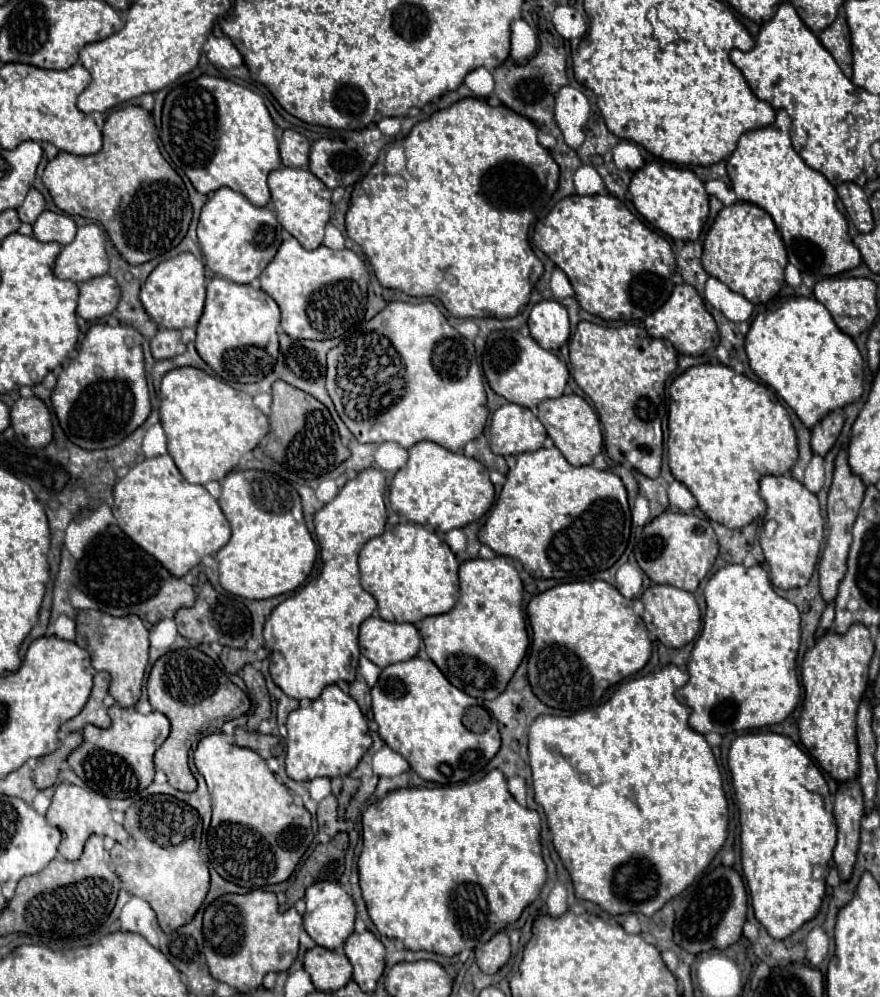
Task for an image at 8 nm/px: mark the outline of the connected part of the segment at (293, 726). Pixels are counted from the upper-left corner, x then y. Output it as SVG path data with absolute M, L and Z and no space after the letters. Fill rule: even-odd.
M330 684L308 706L300 706L288 714L286 738L286 774L292 780L312 780L318 776L346 776L372 746L366 720L354 698Z

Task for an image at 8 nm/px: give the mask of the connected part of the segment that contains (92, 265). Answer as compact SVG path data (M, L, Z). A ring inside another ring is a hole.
M96 224L78 228L74 242L62 246L54 272L62 280L86 282L108 272L104 234Z

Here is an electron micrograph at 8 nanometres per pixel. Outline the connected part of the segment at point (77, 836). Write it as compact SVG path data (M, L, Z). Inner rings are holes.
M60 784L52 796L52 804L46 812L46 820L50 824L54 824L60 832L62 832L62 842L58 846L58 852L66 858L66 860L78 860L78 856L82 856L82 848L84 842L88 840L88 836L92 834L100 834L100 836L110 836L120 844L126 844L132 836L112 820L112 810L108 806L108 798L90 790L90 788L80 788L74 784Z

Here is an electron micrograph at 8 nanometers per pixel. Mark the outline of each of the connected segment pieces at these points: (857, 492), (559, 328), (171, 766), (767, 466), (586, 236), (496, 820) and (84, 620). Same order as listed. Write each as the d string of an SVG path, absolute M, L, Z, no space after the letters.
M842 448L836 456L836 464L834 464L834 480L830 486L830 494L828 494L828 526L830 526L830 536L828 536L828 544L826 550L820 558L818 564L818 574L820 574L820 594L826 602L832 602L838 594L838 586L846 576L846 560L848 560L848 550L852 544L852 536L850 536L850 528L854 526L854 520L858 516L858 508L862 504L862 496L864 496L864 482L858 474L854 474L850 470L848 464L848 452L846 448Z
M556 300L538 302L528 318L530 336L546 350L558 350L570 338L566 308Z
M196 648L172 650L158 658L150 670L146 690L152 710L162 712L172 724L170 736L154 754L154 764L168 776L168 782L174 788L192 792L196 790L196 778L188 768L188 752L192 748L192 742L210 730L220 728L224 722L246 714L250 710L250 700L238 686L228 680L228 676L216 666L210 656Z
M698 364L676 376L670 384L668 434L668 464L674 478L688 486L710 520L726 528L742 528L756 520L766 510L766 502L758 496L758 480L764 474L784 474L798 460L796 432L778 396L766 384L736 374L724 364Z
M572 194L568 198L562 198L546 218L536 222L532 240L558 268L564 270L576 292L578 304L586 312L596 314L608 322L644 320L670 298L670 292L674 288L672 272L676 270L676 260L672 246L636 214L632 214L616 196Z
M490 770L482 780L469 783L394 790L386 798L366 808L366 812L362 814L362 826L364 826L362 830L364 850L358 858L358 870L360 870L360 888L362 888L368 914L382 936L402 940L408 950L428 950L442 956L454 956L454 954L460 954L462 950L474 950L478 944L486 944L506 924L516 922L522 910L538 898L546 882L546 864L542 860L542 850L540 850L540 816L536 810L524 808L514 800L514 796L508 792L506 778L500 770Z
M80 610L76 614L76 644L90 652L94 670L106 670L112 678L110 696L120 706L134 706L140 698L144 670L148 666L148 630L136 614L116 618L98 610Z

